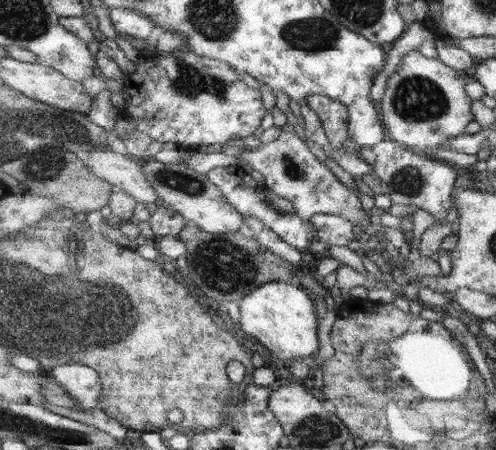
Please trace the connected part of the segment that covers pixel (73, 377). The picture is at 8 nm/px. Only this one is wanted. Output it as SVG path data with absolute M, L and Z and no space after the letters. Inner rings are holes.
M67 363L59 365L51 376L63 385L81 411L99 408L103 383L97 370L79 363Z

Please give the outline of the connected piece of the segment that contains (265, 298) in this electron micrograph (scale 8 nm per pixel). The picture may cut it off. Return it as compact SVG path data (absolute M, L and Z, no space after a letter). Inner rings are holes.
M268 282L239 301L240 324L247 338L259 341L280 361L291 364L301 358L313 358L319 352L319 316L315 311L315 297L296 282Z

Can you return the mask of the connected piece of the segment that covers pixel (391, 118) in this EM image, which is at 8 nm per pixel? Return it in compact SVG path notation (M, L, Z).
M420 50L404 54L401 58L400 67L388 77L384 96L377 103L387 133L390 134L393 141L412 148L421 154L428 152L428 150L446 148L445 145L451 139L462 136L465 133L467 124L471 124L475 120L475 116L471 112L471 102L473 100L467 96L465 86L467 86L467 78L461 76L457 70L451 68L442 60L429 58L421 54Z

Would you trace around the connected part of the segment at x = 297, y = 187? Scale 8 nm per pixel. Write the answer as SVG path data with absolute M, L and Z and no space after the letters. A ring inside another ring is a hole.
M293 129L283 130L278 140L261 144L256 149L242 150L238 162L250 164L264 177L267 189L274 190L279 196L293 201L297 214L303 220L311 220L315 214L336 214L354 222L356 228L361 220L367 220L363 204L355 189L347 188L319 158L309 150L307 142Z

